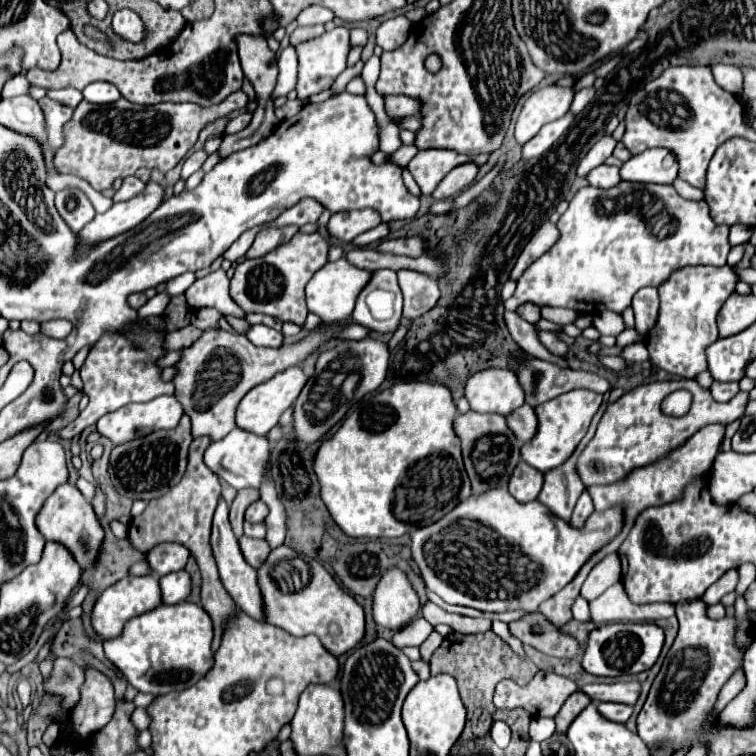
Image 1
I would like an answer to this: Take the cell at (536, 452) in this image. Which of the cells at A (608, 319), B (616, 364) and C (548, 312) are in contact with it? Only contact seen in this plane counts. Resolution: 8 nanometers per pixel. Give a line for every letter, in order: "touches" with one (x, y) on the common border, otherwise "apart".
A: apart
B: apart
C: apart

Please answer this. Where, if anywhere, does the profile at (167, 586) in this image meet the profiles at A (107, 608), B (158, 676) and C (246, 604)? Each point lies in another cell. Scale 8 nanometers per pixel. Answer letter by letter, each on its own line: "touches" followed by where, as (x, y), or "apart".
A: touches (160, 590)
B: touches (174, 603)
C: apart

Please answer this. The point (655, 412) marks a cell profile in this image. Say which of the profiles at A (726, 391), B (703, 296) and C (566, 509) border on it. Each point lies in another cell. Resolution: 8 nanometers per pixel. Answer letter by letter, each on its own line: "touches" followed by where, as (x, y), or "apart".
A: touches (721, 401)
B: touches (684, 377)
C: touches (581, 479)

